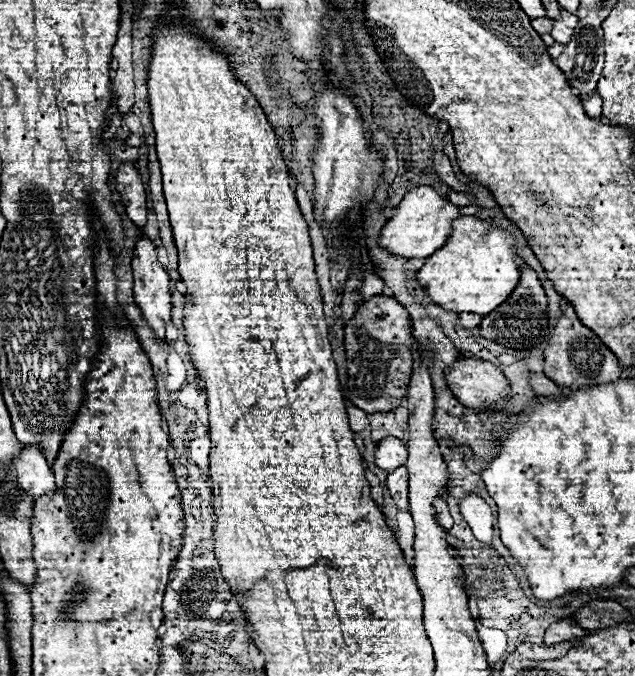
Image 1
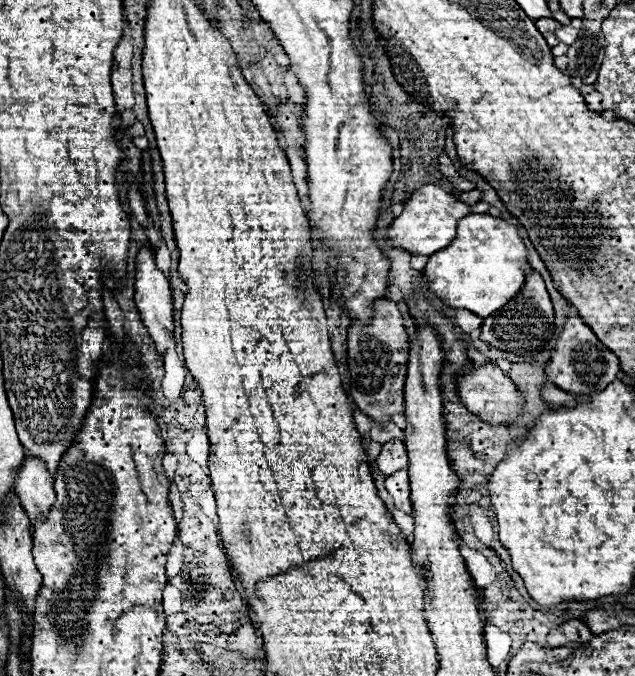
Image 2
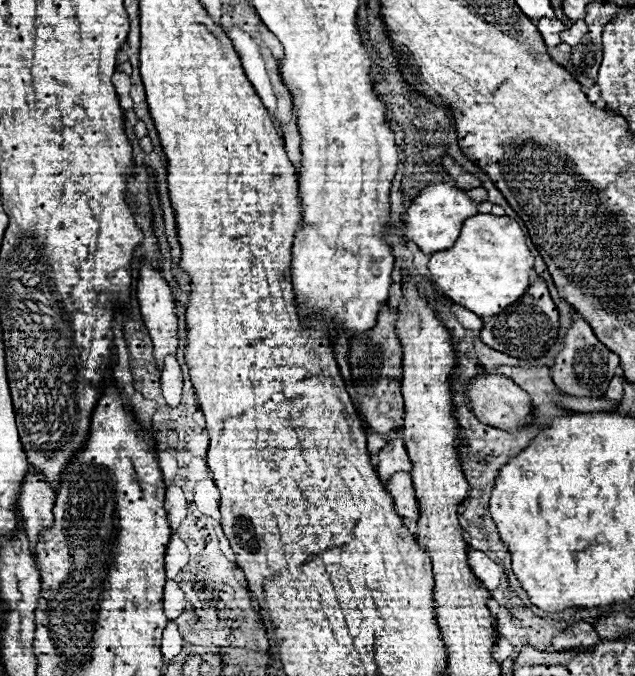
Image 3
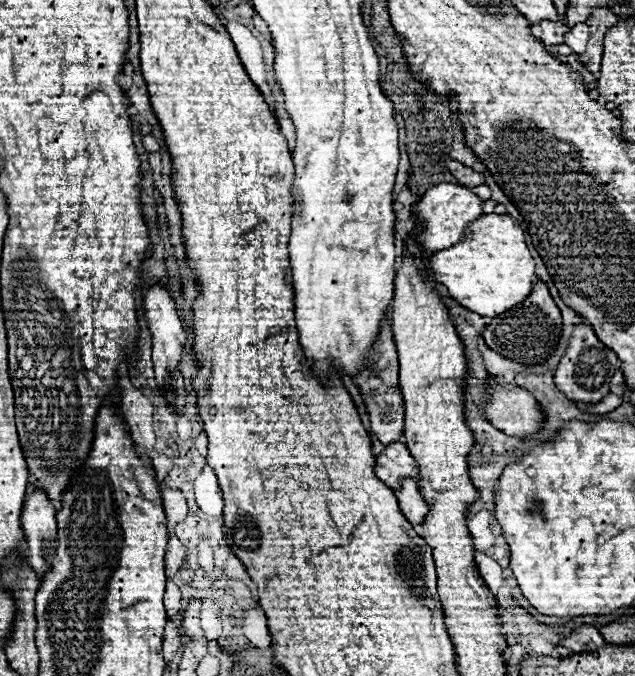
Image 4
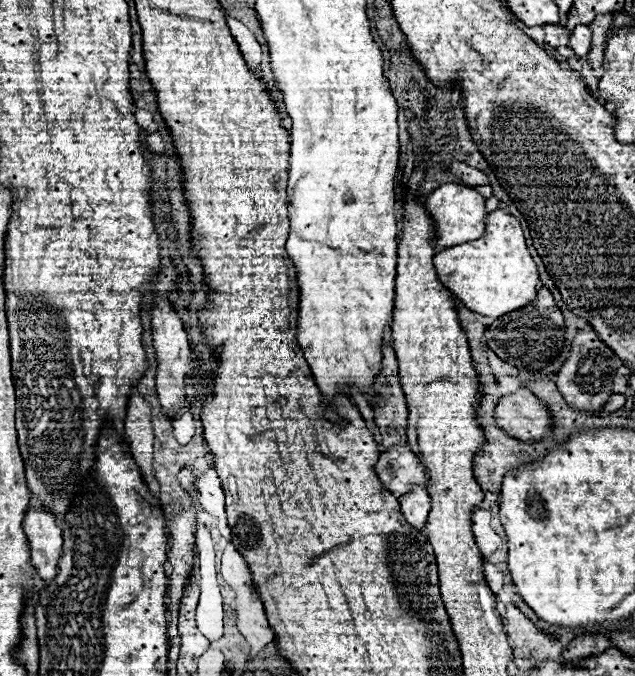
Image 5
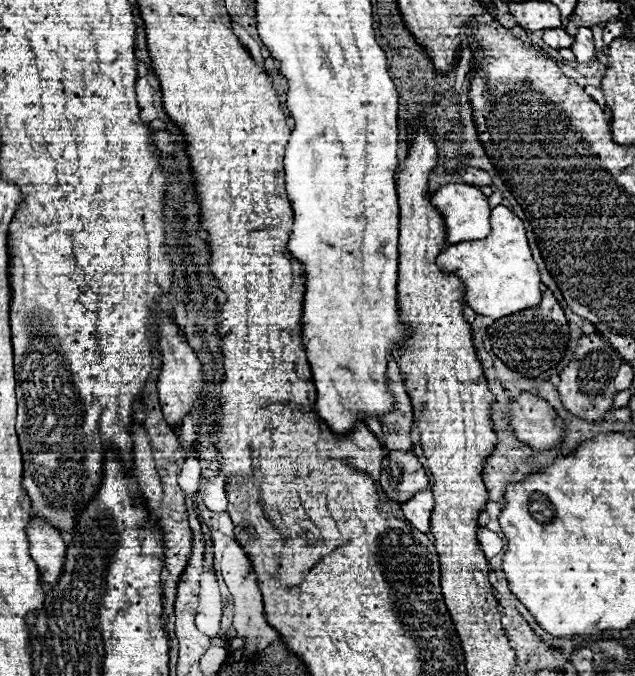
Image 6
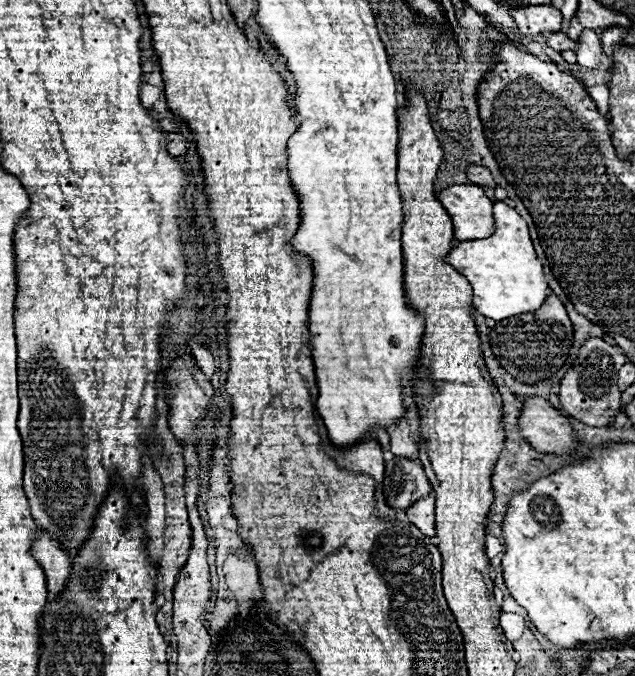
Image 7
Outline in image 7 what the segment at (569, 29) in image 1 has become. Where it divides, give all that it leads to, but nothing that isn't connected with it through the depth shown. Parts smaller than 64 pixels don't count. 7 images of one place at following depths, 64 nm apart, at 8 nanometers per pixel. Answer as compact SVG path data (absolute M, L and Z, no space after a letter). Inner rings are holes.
M584 30L578 42L578 64L582 68L598 68L600 66L600 56L602 56L602 48L600 48L600 38L592 32L592 30Z

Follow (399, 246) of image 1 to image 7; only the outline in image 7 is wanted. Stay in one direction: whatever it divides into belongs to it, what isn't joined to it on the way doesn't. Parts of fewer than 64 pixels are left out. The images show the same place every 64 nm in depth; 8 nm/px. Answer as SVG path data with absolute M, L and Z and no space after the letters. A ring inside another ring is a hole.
M456 184L440 192L438 200L448 210L458 242L472 238L488 238L494 232L492 200L482 186Z

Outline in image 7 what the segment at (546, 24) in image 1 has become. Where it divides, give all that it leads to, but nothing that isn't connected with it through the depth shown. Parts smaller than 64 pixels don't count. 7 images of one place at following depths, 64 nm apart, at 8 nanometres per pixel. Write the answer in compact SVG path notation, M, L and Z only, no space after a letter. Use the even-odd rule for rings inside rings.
M550 32L544 34L546 36L546 44L556 50L556 52L564 52L564 50L574 50L576 52L576 42L568 40L568 36L564 32Z

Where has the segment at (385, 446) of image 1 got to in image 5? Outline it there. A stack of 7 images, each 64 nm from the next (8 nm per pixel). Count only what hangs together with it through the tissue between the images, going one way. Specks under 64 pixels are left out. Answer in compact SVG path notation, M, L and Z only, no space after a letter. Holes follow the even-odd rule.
M398 444L382 452L376 464L376 472L384 488L396 496L408 494L414 484L416 486L426 484L424 466L420 464L420 460L414 456L414 452L406 444Z

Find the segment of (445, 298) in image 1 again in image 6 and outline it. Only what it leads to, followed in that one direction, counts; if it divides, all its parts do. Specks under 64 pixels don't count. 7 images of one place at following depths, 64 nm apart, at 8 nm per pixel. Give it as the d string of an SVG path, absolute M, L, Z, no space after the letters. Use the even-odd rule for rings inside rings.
M500 204L492 208L490 224L492 232L488 238L448 246L438 256L438 266L444 272L454 272L462 278L462 282L466 284L466 302L476 314L500 320L504 316L510 316L512 312L540 304L544 284L540 280L538 264L532 258L522 220Z

